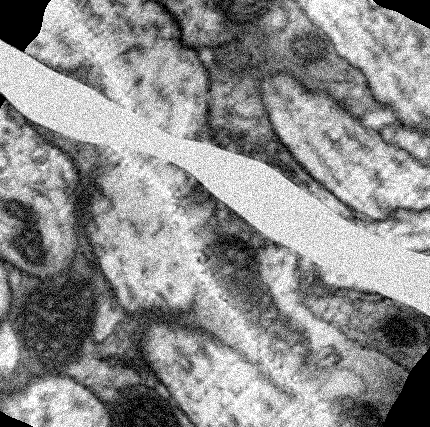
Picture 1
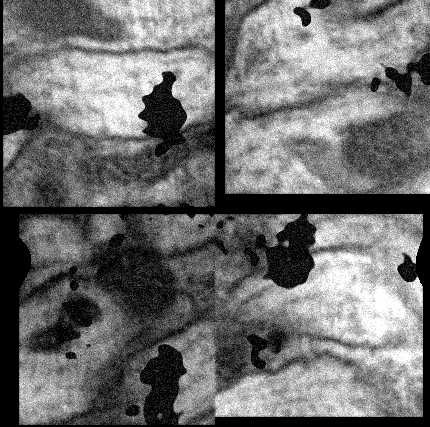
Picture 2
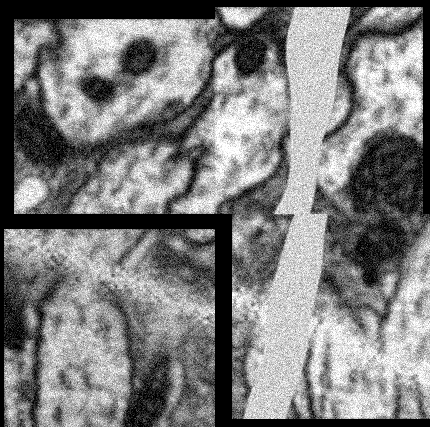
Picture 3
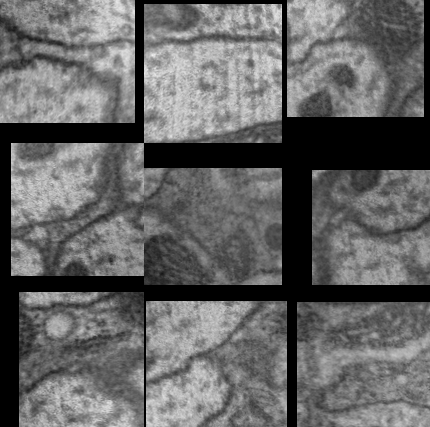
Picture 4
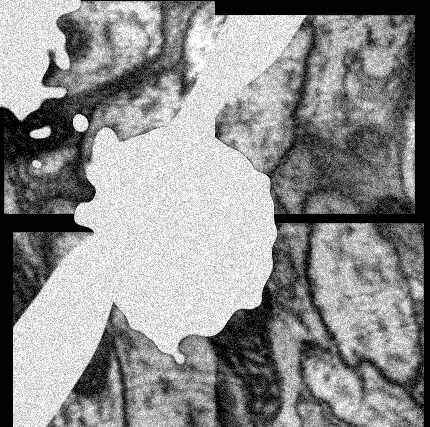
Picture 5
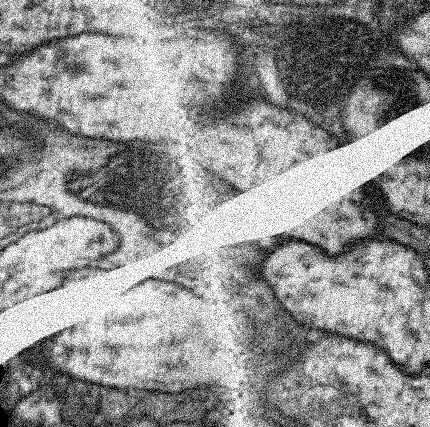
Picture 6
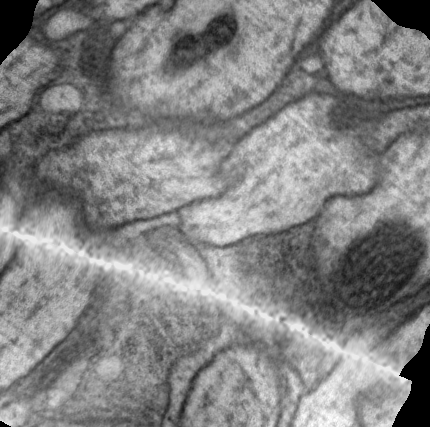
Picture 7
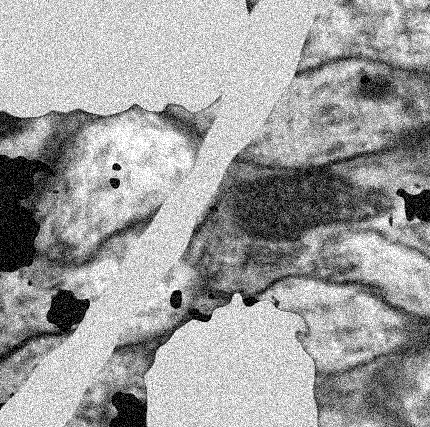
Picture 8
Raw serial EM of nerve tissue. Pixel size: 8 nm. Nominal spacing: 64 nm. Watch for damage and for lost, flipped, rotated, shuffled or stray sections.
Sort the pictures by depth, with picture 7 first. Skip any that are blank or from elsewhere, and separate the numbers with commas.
7, 3, 4, 2, 1, 5, 6, 8

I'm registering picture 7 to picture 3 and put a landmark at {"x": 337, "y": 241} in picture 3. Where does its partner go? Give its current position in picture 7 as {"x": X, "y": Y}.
{"x": 283, "y": 295}

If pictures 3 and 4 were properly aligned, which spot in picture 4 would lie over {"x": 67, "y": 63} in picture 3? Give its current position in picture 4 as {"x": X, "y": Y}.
{"x": 330, "y": 62}

